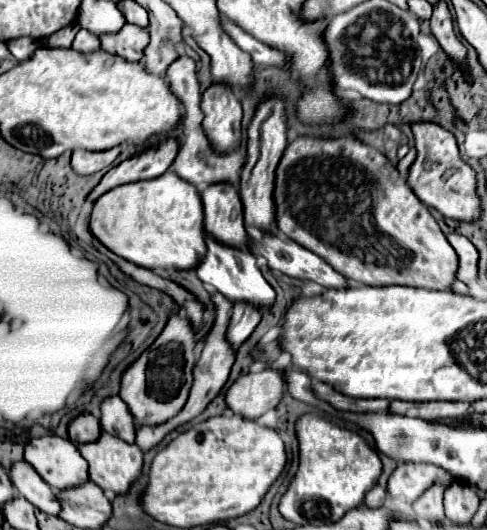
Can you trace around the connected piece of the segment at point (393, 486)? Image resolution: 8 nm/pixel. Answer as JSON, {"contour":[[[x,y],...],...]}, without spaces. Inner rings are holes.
{"contour":[[[398,463],[394,473],[388,477],[388,495],[402,499],[406,503],[414,503],[432,481],[442,481],[446,487],[450,483],[450,475],[442,469],[436,469],[436,465],[428,463]]]}

